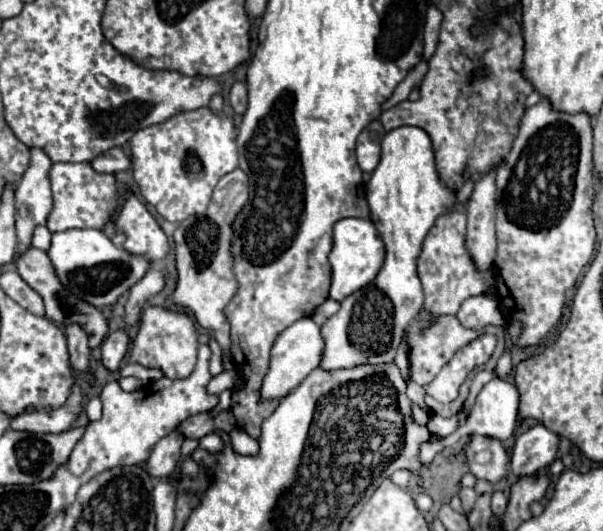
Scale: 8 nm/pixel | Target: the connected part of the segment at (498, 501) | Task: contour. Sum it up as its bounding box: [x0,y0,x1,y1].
[491,491,507,515]

